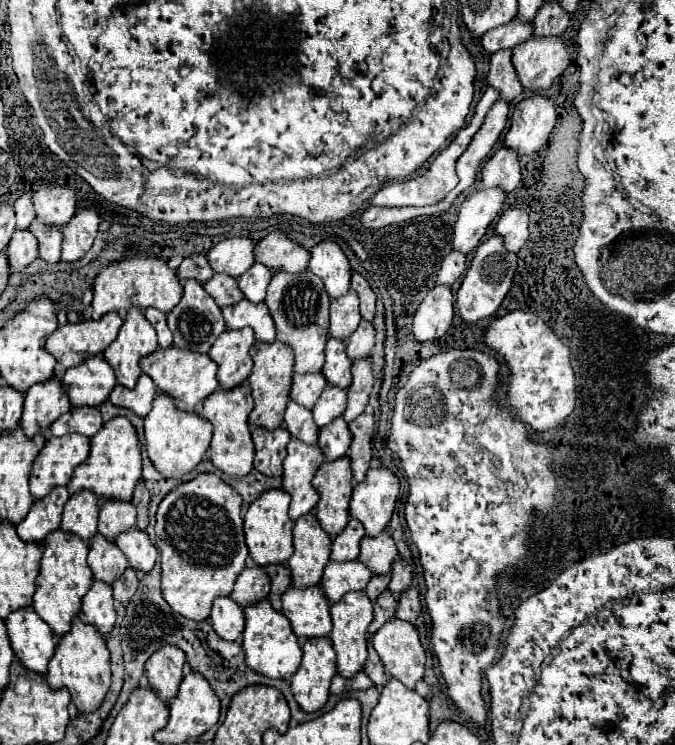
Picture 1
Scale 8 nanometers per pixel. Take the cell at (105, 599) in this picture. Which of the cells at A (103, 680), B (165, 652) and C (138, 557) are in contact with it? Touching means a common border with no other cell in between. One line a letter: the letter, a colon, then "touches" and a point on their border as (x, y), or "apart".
A: touches (93, 627)
B: apart
C: apart

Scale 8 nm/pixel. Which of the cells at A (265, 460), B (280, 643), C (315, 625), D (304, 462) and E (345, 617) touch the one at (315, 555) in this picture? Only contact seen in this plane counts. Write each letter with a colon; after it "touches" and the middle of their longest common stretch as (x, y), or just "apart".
A: apart
B: apart
C: touches (304, 587)
D: touches (304, 515)
E: apart

